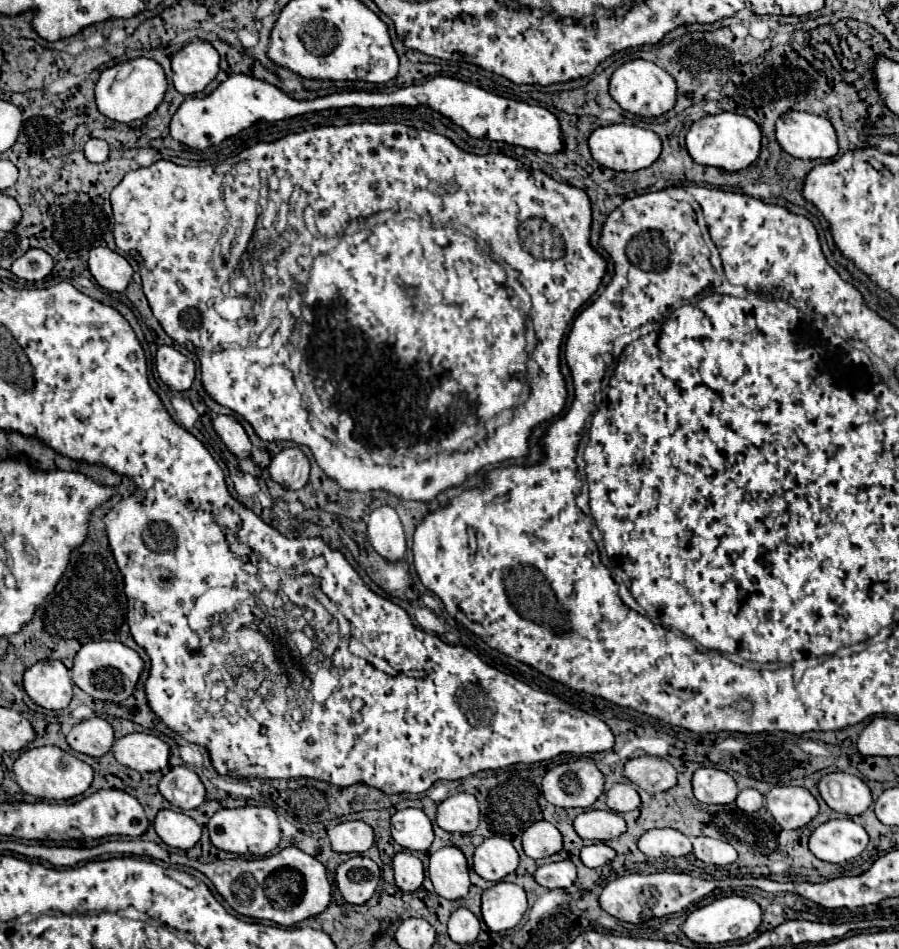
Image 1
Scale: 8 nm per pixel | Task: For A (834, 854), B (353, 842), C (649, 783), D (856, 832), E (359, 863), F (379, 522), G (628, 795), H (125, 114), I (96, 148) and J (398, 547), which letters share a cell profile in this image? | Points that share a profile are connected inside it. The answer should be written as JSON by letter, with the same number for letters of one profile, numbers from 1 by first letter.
{"A":1,"B":2,"C":3,"D":1,"E":4,"F":5,"G":6,"H":7,"I":8,"J":5}

